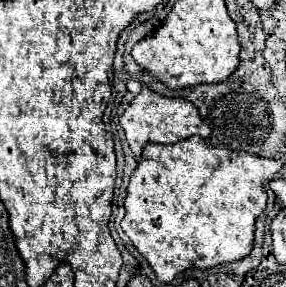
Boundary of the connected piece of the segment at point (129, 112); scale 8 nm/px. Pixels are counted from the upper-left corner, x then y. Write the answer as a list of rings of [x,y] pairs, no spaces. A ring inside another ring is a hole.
[[[147,88],[141,90],[139,96],[135,96],[129,104],[129,108],[123,112],[121,116],[121,126],[125,130],[125,140],[131,148],[131,152],[135,154],[135,158],[141,156],[141,150],[153,142],[153,144],[163,144],[163,142],[179,142],[191,136],[201,136],[201,138],[209,138],[211,130],[209,126],[201,120],[197,108],[181,98],[163,98]]]

